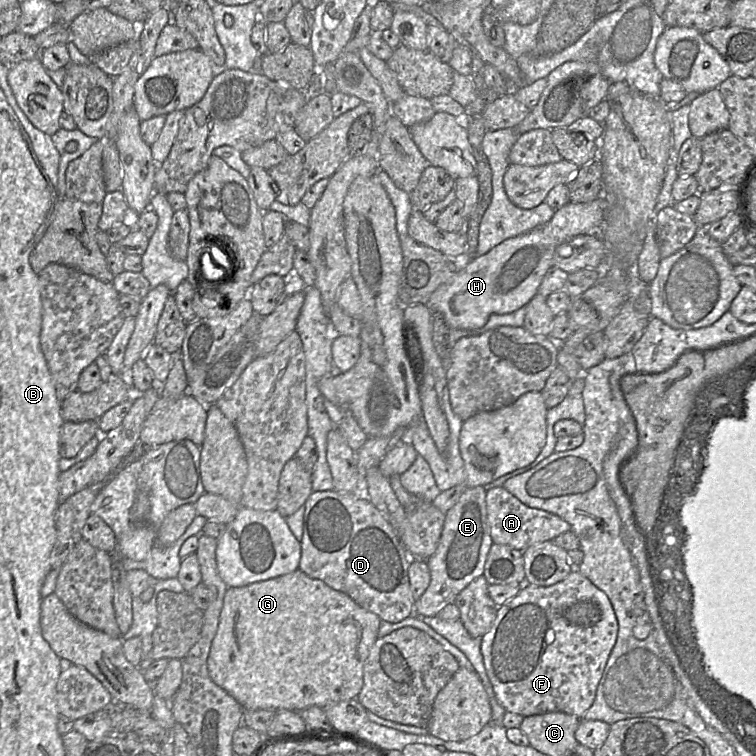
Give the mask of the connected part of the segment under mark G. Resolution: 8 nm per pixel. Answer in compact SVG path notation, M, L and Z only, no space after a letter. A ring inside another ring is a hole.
M300 569L286 575L252 583L247 586L230 587L224 596L217 633L211 645L207 662L208 672L213 682L231 695L243 710L266 709L299 712L310 706L318 706L324 709L339 702L357 698L363 687L364 663L371 647L378 638L380 622L381 618L377 614L362 608L347 594L334 590L322 580L309 577Z

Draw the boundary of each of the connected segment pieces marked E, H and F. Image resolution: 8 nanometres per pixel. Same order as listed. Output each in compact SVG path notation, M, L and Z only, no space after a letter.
M484 486L468 488L446 512L437 549L426 559L431 580L428 588L415 602L414 614L418 617L437 616L445 606L454 603L457 595L469 583L483 575L487 555L493 544L487 517L486 492Z
M603 197L588 203L569 202L556 210L548 223L504 240L482 256L461 262L458 273L431 295L427 307L441 316L450 329L465 330L483 327L492 315L520 309L538 294L545 274L553 266L557 246L578 235L598 234L605 213Z
M573 568L568 576L551 586L524 584L519 593L498 608L490 629L482 636L481 653L486 674L491 683L494 696L506 712L513 712L524 717L546 712L565 712L582 718L593 704L597 687L607 664L609 655L615 645L618 634L618 621L608 596L597 588L589 579Z

